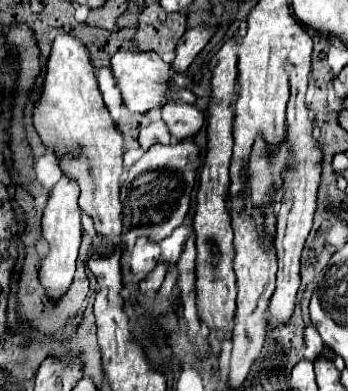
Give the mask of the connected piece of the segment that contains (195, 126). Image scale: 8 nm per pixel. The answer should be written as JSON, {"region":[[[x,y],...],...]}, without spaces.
{"region":[[[183,101],[167,103],[161,109],[161,115],[175,139],[187,139],[187,137],[197,135],[205,123],[203,111],[199,111],[195,105],[183,103]]]}

